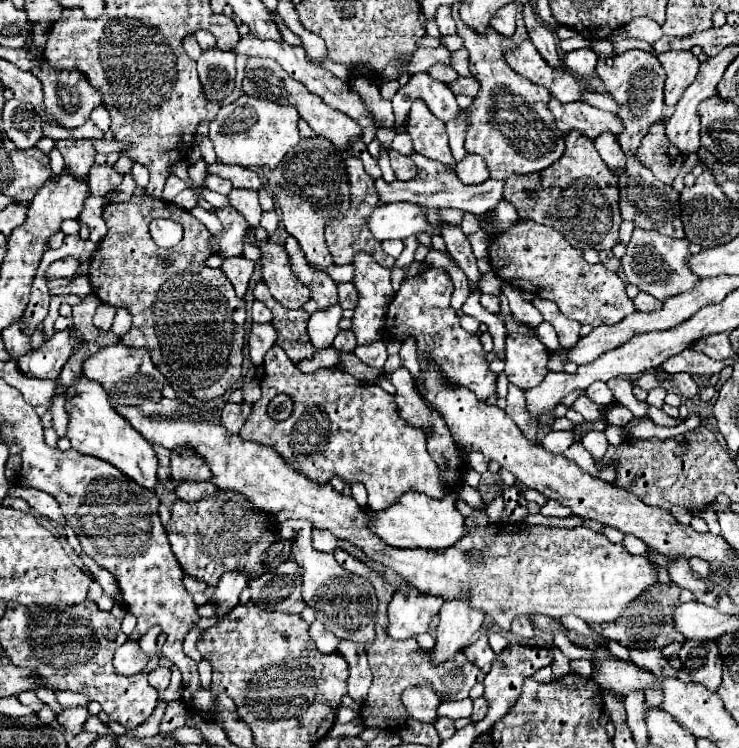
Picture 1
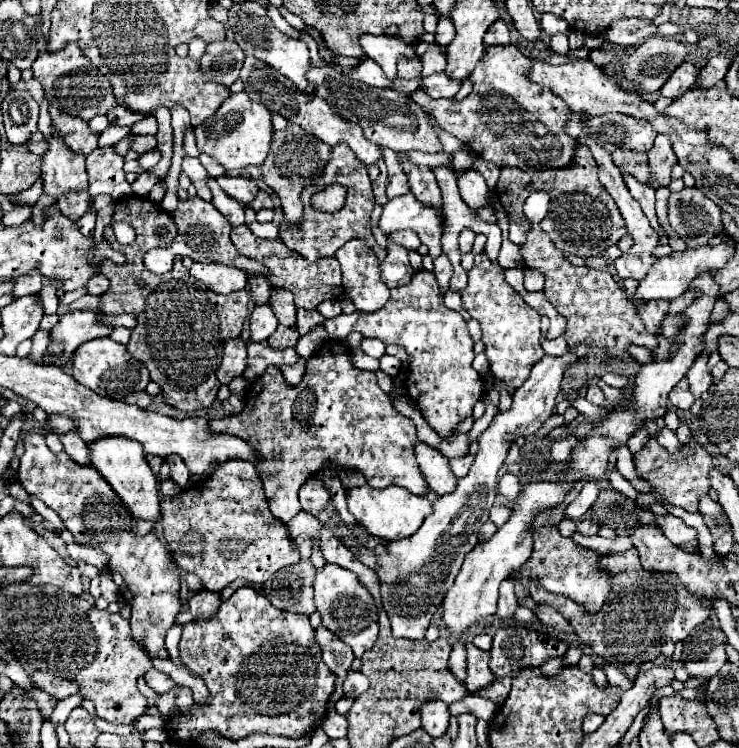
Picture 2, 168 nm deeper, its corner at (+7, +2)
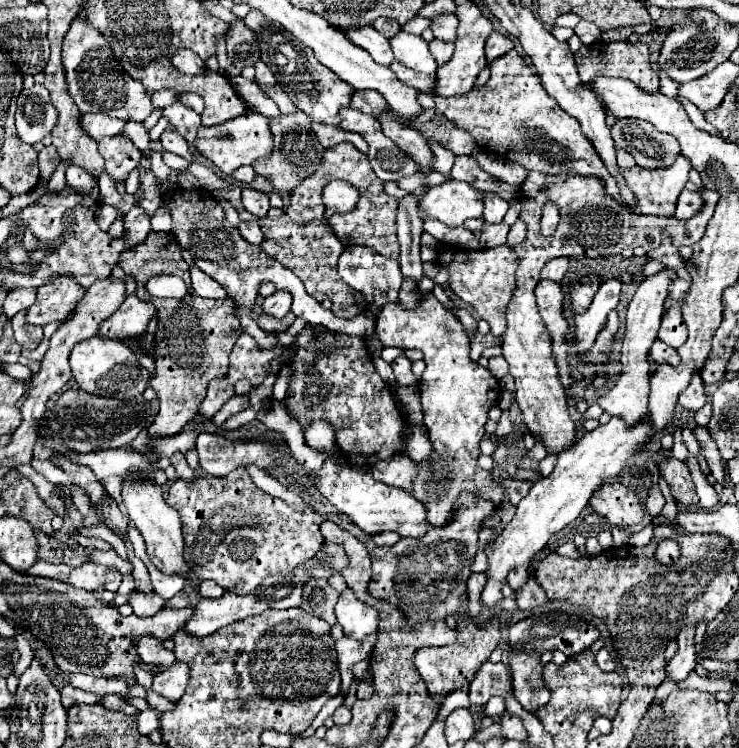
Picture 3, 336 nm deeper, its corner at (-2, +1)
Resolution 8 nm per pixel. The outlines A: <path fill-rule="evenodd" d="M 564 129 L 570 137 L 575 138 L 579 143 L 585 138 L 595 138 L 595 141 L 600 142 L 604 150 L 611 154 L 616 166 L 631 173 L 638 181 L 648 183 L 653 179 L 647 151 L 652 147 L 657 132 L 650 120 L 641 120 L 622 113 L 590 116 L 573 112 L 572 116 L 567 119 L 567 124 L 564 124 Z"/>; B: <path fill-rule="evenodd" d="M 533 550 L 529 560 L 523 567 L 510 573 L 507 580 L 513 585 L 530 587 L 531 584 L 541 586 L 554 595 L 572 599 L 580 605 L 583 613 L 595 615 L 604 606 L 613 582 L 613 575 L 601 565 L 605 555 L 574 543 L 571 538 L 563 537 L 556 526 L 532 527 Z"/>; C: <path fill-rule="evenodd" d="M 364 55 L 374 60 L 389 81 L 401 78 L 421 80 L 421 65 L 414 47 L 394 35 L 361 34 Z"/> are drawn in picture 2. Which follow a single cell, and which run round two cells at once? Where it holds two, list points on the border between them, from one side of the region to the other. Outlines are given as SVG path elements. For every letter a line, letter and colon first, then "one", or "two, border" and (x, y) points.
A: two, border (646, 152), (635, 151), (629, 148), (616, 148), (610, 153)
B: one
C: two, border (417, 58), (402, 56), (396, 66), (398, 77)

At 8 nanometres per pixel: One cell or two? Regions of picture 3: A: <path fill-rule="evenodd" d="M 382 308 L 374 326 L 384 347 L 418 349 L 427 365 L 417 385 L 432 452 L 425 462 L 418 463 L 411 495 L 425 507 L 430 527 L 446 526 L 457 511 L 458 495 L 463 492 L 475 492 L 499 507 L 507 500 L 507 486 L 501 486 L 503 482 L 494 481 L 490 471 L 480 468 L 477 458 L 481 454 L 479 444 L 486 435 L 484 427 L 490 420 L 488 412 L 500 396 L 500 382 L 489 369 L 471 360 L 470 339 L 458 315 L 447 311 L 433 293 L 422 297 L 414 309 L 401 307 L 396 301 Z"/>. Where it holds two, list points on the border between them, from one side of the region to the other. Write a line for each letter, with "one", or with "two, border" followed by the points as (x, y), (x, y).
A: one

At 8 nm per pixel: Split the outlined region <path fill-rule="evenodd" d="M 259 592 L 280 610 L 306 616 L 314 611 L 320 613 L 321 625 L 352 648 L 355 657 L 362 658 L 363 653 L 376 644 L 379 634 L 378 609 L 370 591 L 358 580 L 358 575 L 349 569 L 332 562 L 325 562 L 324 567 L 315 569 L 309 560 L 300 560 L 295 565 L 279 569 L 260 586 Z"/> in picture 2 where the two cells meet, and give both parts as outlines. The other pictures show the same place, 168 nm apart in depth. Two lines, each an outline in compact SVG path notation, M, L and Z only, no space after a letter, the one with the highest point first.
M300 560L295 565L279 569L259 588L276 608L296 614L310 616L316 612L313 595L314 565Z
M325 562L324 567L315 569L313 595L316 612L322 616L321 625L352 648L355 657L362 658L364 652L372 649L379 634L379 613L370 591L358 580L356 573Z

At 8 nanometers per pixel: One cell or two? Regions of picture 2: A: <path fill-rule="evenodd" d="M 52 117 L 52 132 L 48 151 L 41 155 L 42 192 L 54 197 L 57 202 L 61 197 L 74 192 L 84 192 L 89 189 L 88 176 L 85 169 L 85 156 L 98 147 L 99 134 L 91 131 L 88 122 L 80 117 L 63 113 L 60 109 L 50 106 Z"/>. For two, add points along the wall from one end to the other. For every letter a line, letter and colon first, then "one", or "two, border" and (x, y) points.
A: two, border (53, 130), (70, 149), (80, 152), (84, 156)

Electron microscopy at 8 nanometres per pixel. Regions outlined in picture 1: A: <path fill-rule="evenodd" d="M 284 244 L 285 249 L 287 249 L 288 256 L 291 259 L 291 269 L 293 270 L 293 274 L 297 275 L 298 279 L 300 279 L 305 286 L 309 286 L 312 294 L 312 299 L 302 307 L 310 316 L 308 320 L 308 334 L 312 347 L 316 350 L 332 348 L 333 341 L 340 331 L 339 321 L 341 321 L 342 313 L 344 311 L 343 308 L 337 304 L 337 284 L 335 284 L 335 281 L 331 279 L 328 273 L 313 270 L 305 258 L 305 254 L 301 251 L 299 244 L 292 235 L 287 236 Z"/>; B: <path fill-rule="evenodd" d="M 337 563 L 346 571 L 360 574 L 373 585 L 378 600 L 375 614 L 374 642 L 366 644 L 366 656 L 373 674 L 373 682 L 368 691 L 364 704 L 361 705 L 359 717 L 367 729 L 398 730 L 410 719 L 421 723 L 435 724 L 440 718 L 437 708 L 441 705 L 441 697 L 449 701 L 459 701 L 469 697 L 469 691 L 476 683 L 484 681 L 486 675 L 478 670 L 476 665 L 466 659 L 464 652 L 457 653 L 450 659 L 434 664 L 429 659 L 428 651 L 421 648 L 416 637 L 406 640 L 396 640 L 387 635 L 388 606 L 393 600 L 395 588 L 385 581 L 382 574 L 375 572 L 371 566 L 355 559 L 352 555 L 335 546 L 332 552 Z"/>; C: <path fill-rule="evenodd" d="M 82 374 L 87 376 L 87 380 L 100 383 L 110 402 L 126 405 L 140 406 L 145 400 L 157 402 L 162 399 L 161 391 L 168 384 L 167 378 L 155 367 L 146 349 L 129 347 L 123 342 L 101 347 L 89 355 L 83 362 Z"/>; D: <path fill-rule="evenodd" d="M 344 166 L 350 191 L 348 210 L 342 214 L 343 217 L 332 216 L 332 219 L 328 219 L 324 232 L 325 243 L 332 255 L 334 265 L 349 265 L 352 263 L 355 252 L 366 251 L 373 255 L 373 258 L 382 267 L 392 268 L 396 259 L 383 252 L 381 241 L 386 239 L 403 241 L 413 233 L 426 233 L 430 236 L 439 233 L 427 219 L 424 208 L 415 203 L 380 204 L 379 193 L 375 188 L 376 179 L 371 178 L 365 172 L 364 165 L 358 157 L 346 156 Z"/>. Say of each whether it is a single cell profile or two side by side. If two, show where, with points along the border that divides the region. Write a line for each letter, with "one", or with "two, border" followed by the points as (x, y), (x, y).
A: two, border (336, 304), (324, 310), (317, 310), (310, 316)
B: two, border (439, 695), (428, 685), (407, 688), (401, 694), (401, 700), (408, 717)
C: one
D: two, border (379, 203), (370, 213), (366, 226), (372, 236), (380, 241)

